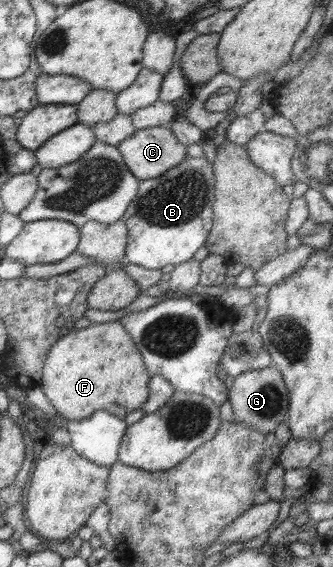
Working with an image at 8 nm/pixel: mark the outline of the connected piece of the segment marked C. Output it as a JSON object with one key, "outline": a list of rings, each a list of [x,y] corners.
{"outline":[[[169,126],[134,129],[134,133],[122,140],[116,147],[129,172],[140,182],[161,176],[163,172],[177,166],[186,157],[186,146],[175,138]]]}

